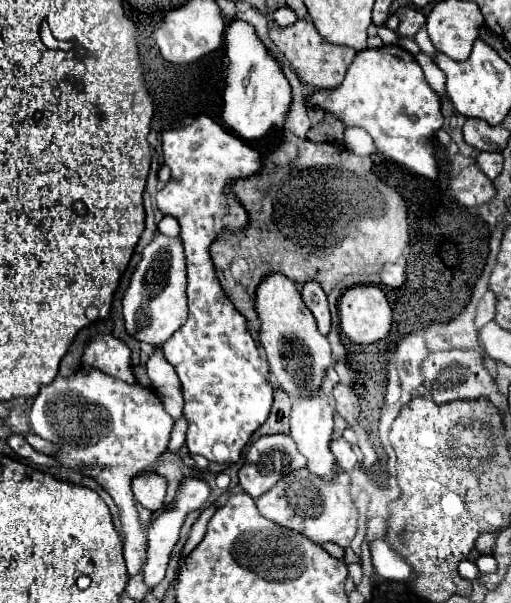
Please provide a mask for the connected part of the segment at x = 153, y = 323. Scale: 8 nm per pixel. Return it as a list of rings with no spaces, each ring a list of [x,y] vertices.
[[[155,234],[151,244],[143,250],[143,258],[137,264],[131,284],[123,296],[123,320],[125,330],[139,342],[161,346],[167,342],[187,320],[187,272],[185,256],[179,238],[167,238]]]

